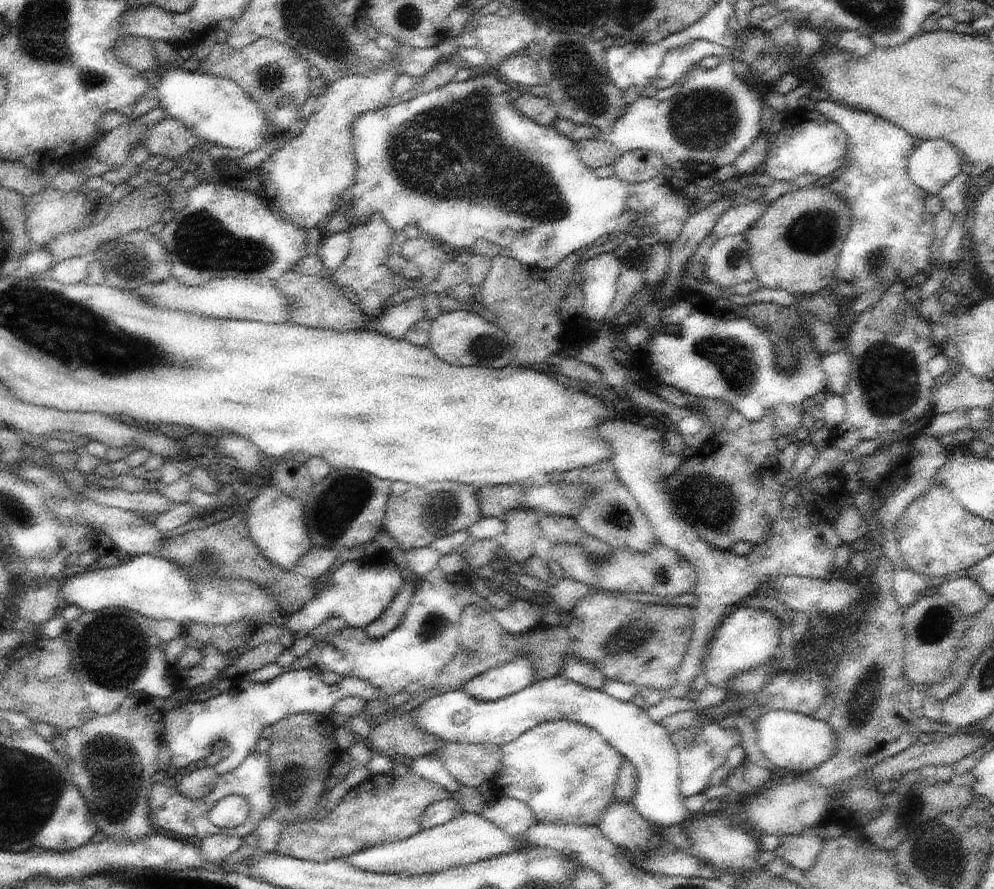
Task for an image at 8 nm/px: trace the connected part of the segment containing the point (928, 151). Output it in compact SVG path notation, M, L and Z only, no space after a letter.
M944 138L918 141L908 159L908 174L912 182L927 194L938 194L962 172L962 153Z

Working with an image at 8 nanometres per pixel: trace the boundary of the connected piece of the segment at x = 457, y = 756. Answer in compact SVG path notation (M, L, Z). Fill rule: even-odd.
M443 742L440 743L435 757L444 764L454 780L461 785L478 788L486 780L492 781L502 766L502 748L496 744L466 744Z

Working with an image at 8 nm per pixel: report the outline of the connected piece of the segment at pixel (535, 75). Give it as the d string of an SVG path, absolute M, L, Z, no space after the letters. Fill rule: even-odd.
M510 56L496 70L500 70L500 78L506 78L508 84L532 88L542 82L542 74L538 72L536 59L532 59L531 56Z

